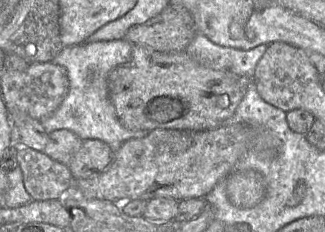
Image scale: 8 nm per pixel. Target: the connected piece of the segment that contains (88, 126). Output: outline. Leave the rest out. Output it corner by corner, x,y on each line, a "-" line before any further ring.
124,38
82,42
78,45
64,47
51,62
66,70
69,90
56,111
41,120
45,132
49,134
54,130
67,129
83,141
96,139
106,143
114,154
125,141
145,137
150,132
149,130
128,129
120,123
108,93
109,72
129,61
132,47
133,44

